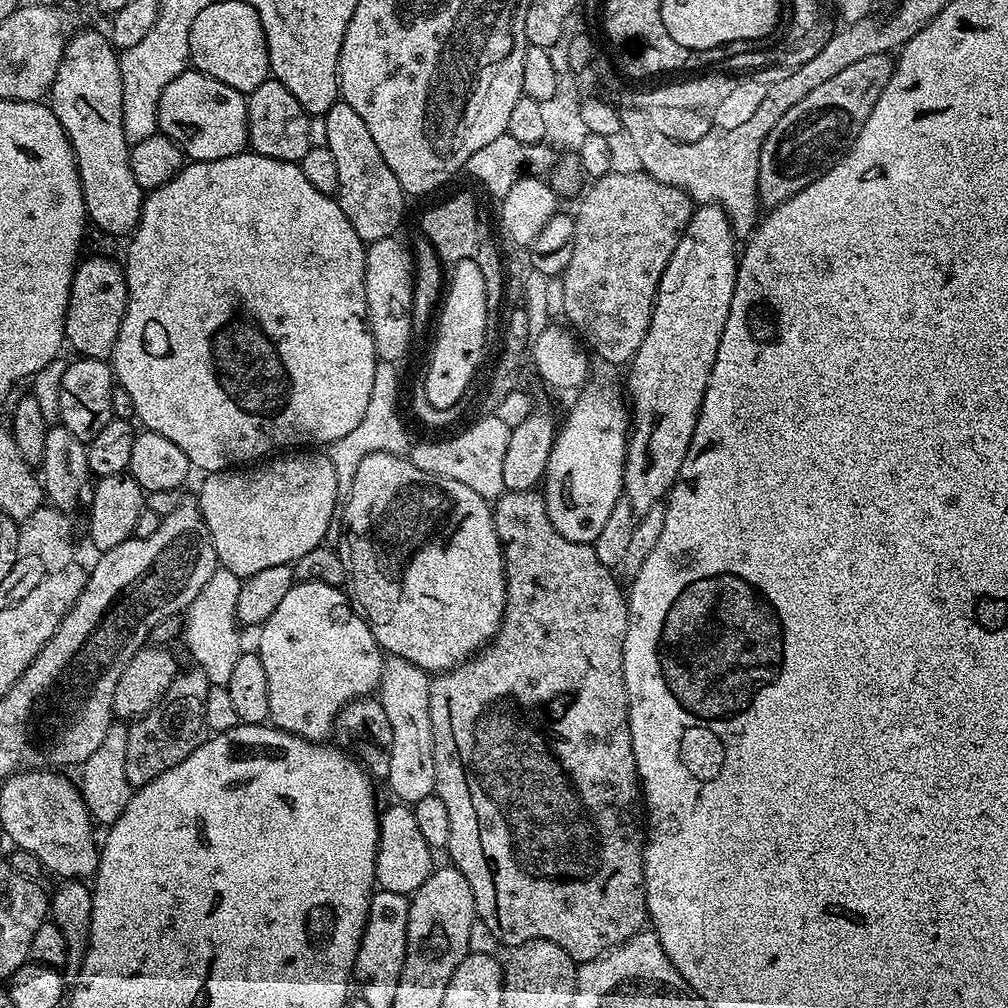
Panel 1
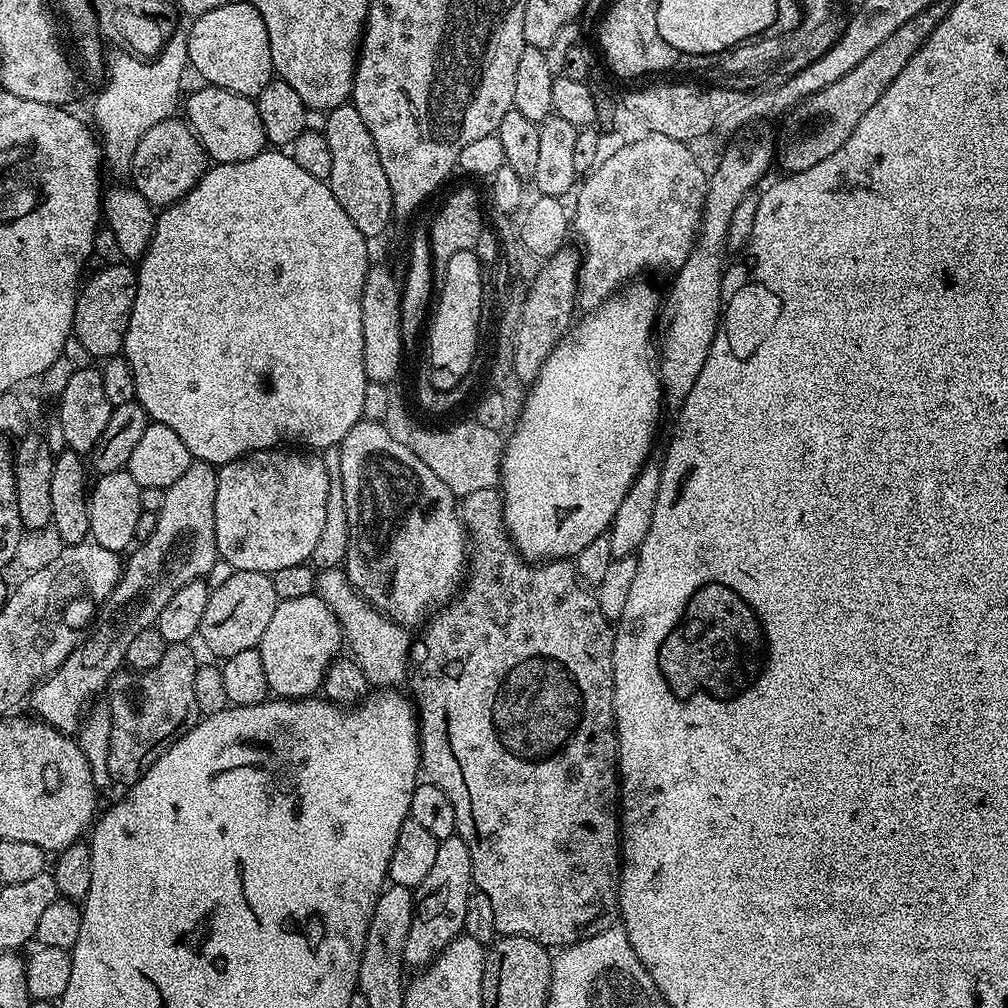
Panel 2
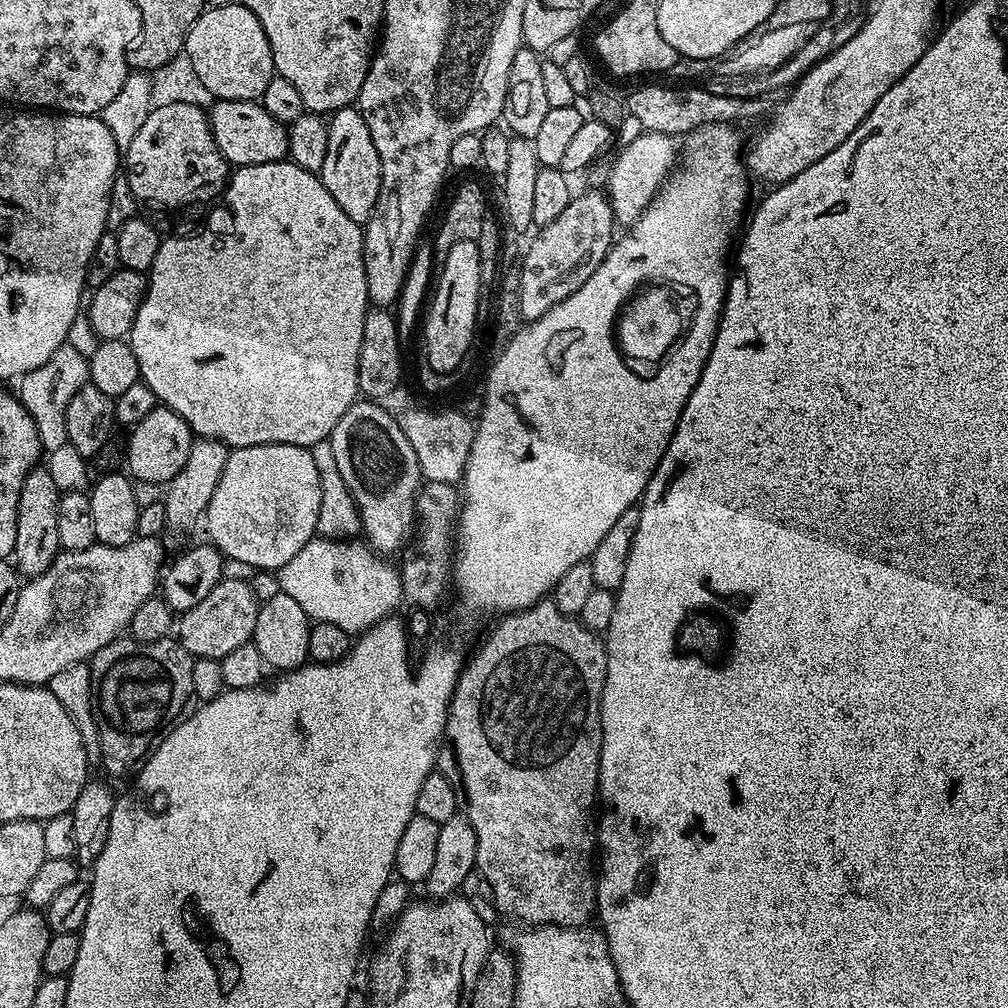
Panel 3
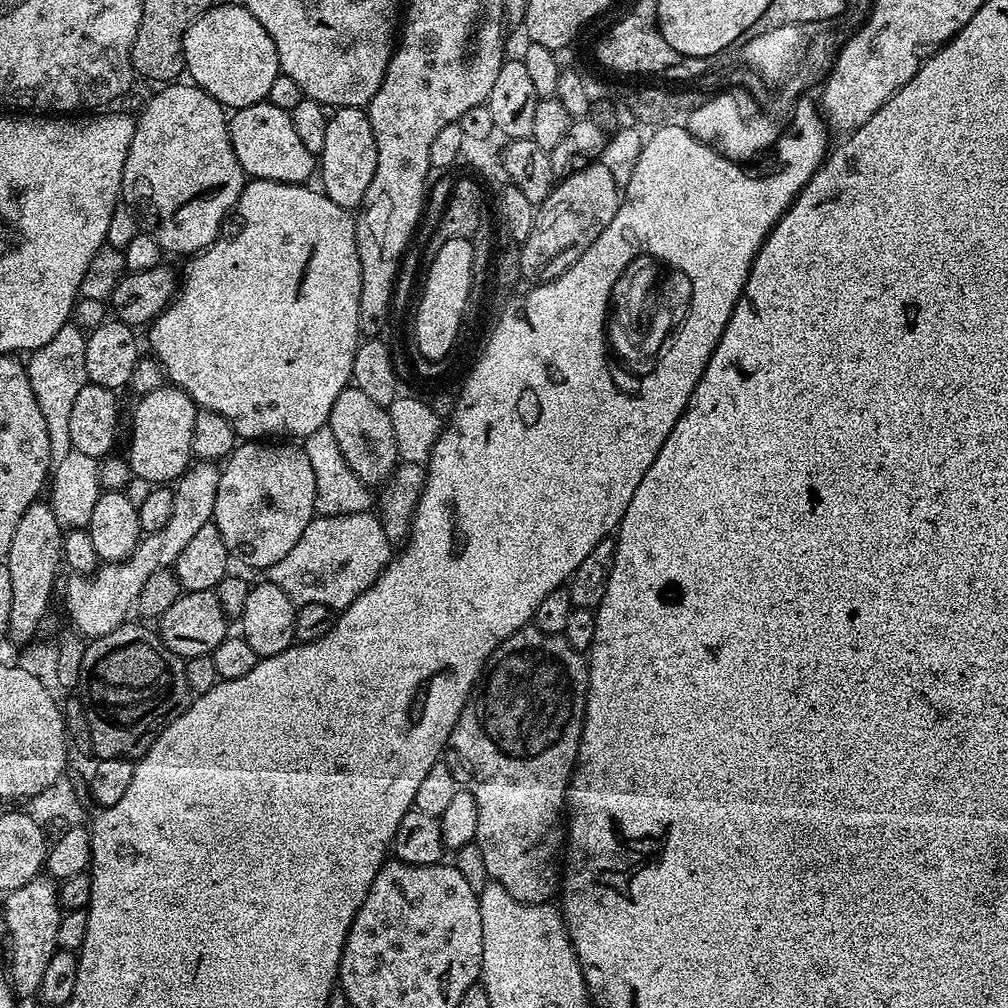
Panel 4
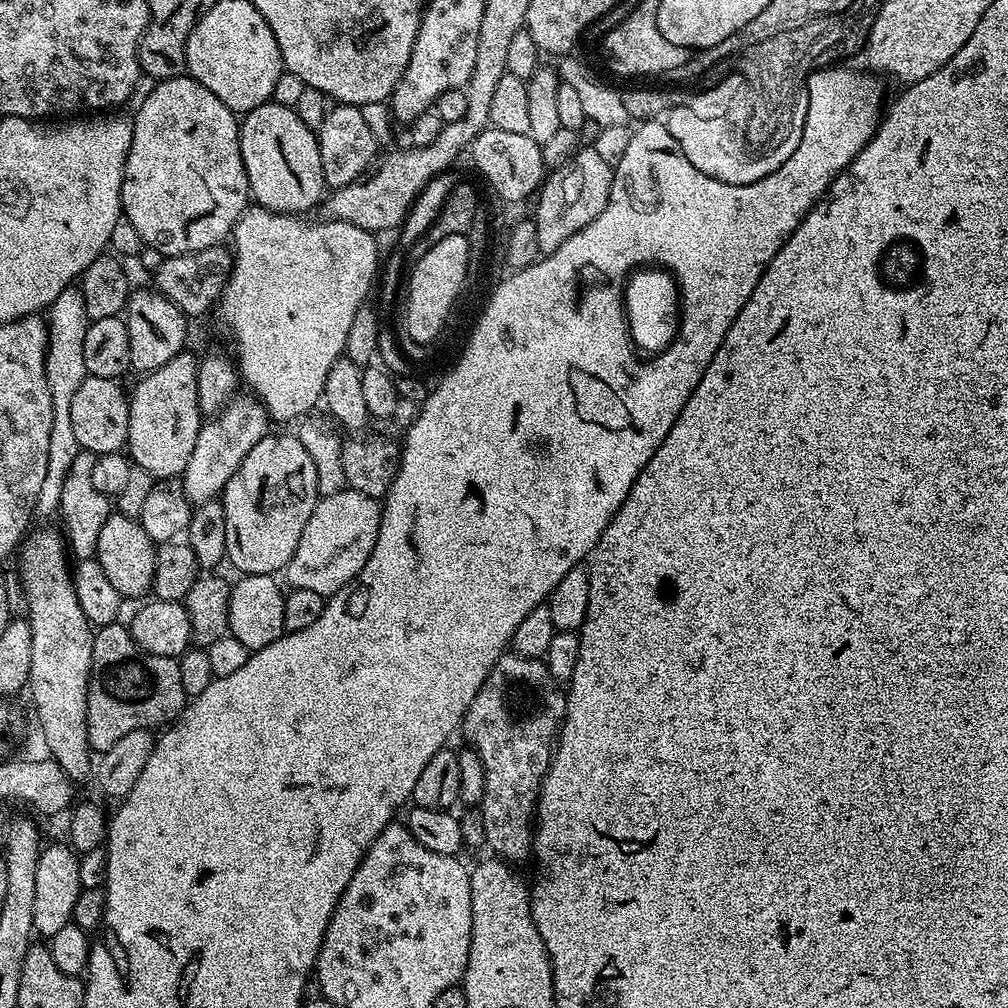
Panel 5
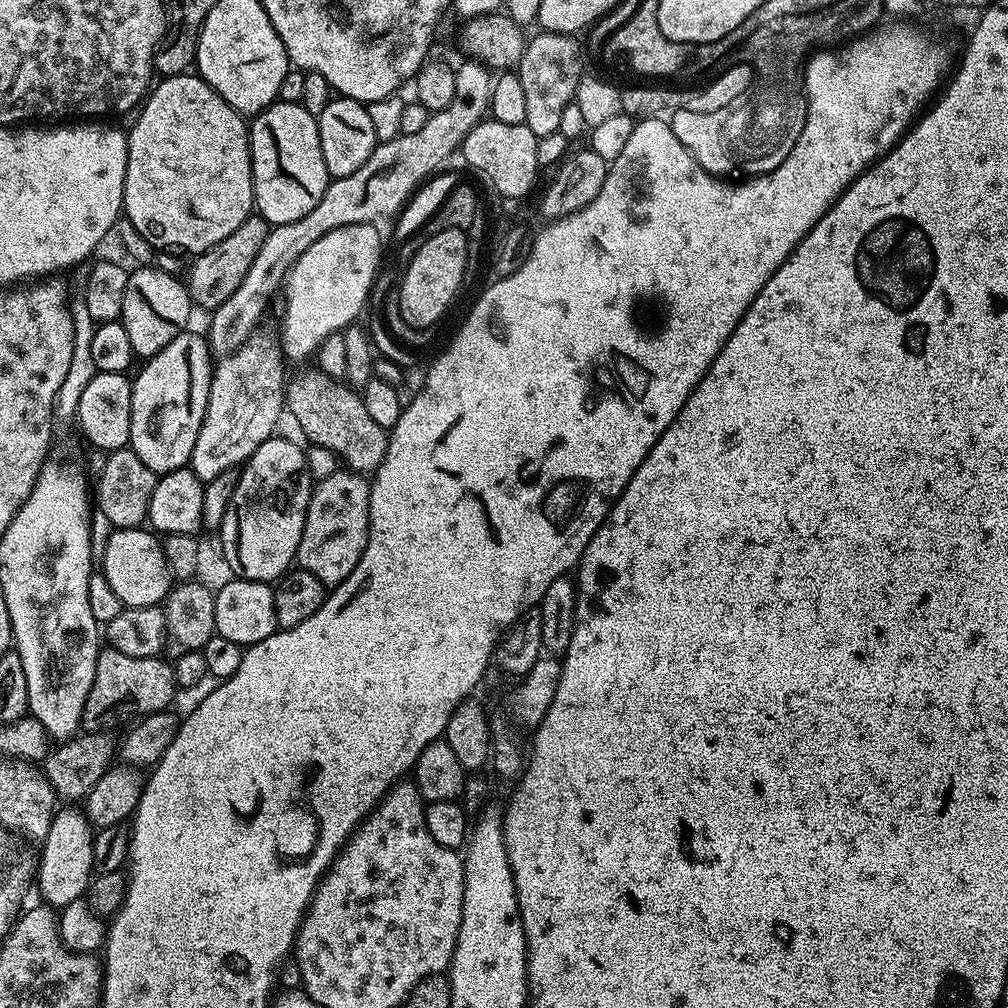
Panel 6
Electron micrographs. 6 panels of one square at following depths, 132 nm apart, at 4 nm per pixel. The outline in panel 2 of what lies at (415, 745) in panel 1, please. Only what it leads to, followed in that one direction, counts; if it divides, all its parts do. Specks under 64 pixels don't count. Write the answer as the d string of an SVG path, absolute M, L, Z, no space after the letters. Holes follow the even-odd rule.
M340 568L321 571L316 576L315 591L338 618L340 628L344 631L347 651L366 674L369 685L400 686L396 684L402 683L403 680L405 683L410 672L410 653L413 642L413 637L408 636L409 629L405 625L395 624L383 612L379 612L373 604L368 603L352 587L348 575Z

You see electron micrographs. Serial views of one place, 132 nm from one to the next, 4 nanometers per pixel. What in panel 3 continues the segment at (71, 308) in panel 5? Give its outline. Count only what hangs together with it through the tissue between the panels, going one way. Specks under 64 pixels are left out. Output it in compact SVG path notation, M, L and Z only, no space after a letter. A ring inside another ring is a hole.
M66 342L58 348L37 370L26 373L19 379L18 395L27 412L34 418L39 432L41 447L52 452L68 443L66 434L66 409L74 394L86 384L88 379L88 359L72 343Z

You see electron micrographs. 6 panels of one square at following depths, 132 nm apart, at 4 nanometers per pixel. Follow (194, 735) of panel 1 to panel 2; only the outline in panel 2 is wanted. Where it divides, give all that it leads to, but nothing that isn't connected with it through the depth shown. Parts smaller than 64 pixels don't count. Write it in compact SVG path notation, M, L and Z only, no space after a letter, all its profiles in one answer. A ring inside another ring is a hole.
M169 644L158 666L121 670L112 675L106 689L106 703L113 714L109 774L116 784L138 783L146 770L170 750L172 743L195 726L198 713L194 702L194 674L198 659L190 649L188 644Z

